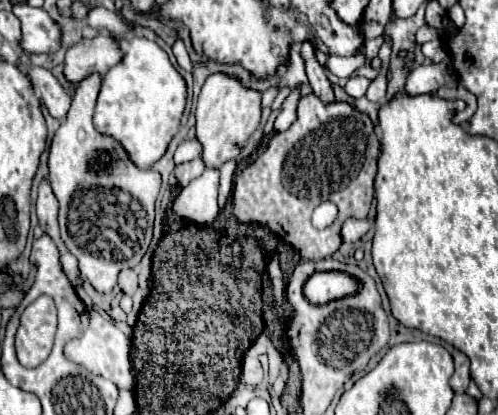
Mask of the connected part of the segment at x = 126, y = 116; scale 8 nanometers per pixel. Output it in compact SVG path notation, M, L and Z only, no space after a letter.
M121 37L121 47L125 59L105 75L93 123L101 133L113 135L137 167L151 167L163 157L169 141L179 131L187 101L187 83L171 65L169 55L155 41Z

